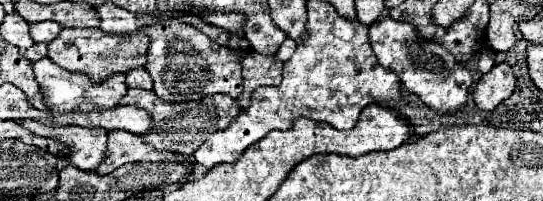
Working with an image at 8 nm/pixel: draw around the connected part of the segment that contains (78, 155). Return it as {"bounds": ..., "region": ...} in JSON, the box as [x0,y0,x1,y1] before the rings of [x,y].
{"bounds":[16,120,106,170],"region":[[[16,120],[16,122],[36,136],[60,140],[64,146],[68,146],[68,154],[60,158],[68,160],[72,166],[80,170],[92,170],[96,168],[96,164],[100,164],[100,160],[104,160],[106,132],[100,128],[86,128],[86,130],[74,126],[48,128],[34,120]]]}

